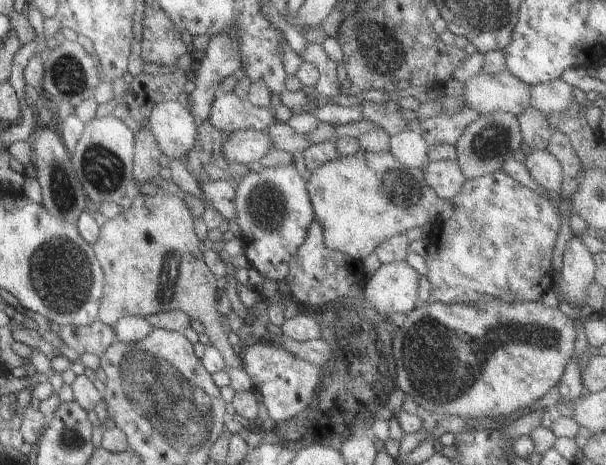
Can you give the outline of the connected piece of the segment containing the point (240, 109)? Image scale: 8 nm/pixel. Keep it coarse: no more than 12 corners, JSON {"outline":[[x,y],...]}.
{"outline":[[233,92],[216,95],[206,121],[228,134],[266,130],[272,107],[252,106]]}

